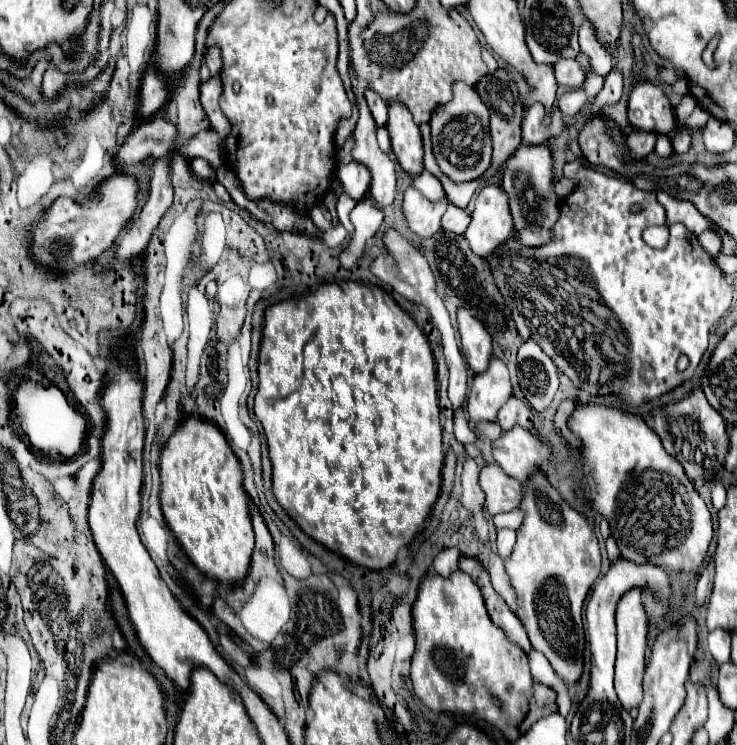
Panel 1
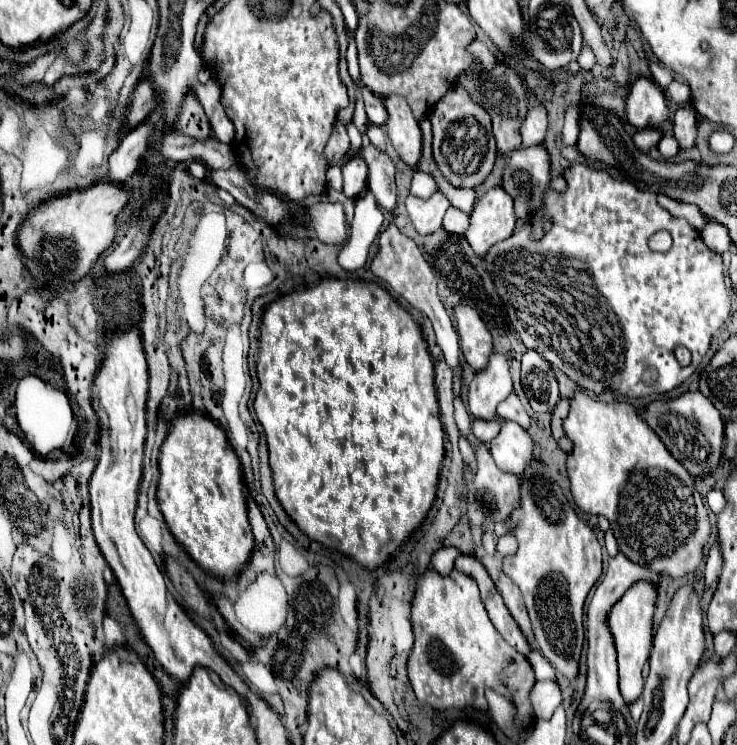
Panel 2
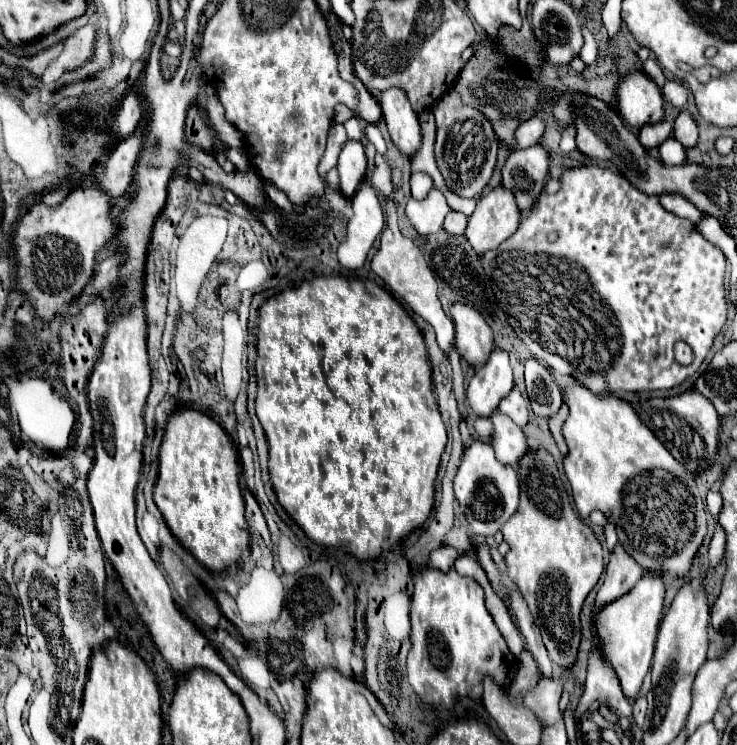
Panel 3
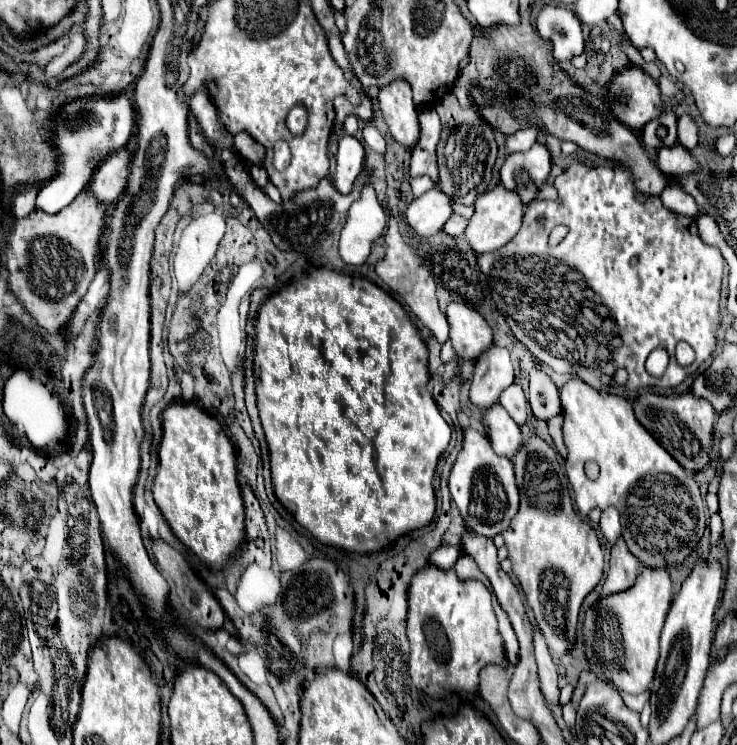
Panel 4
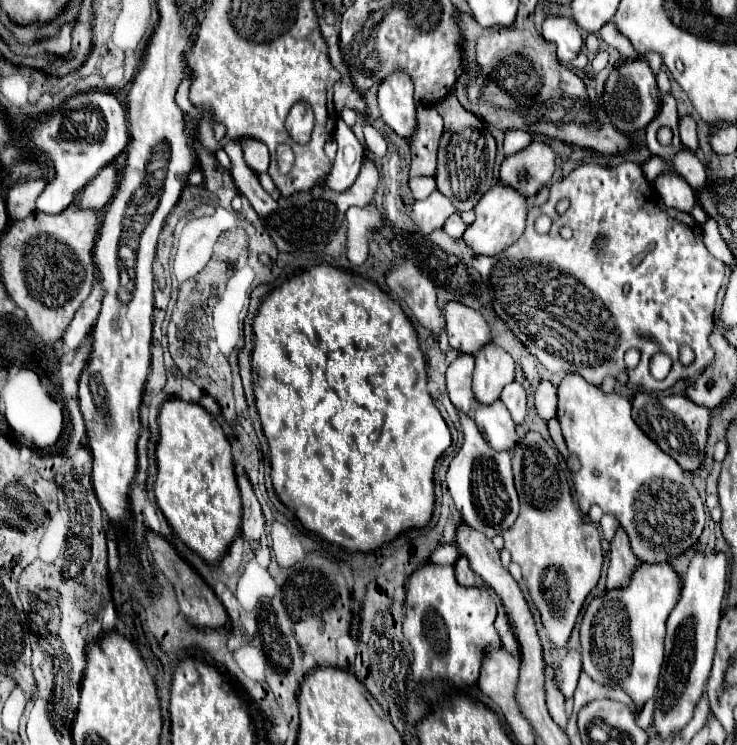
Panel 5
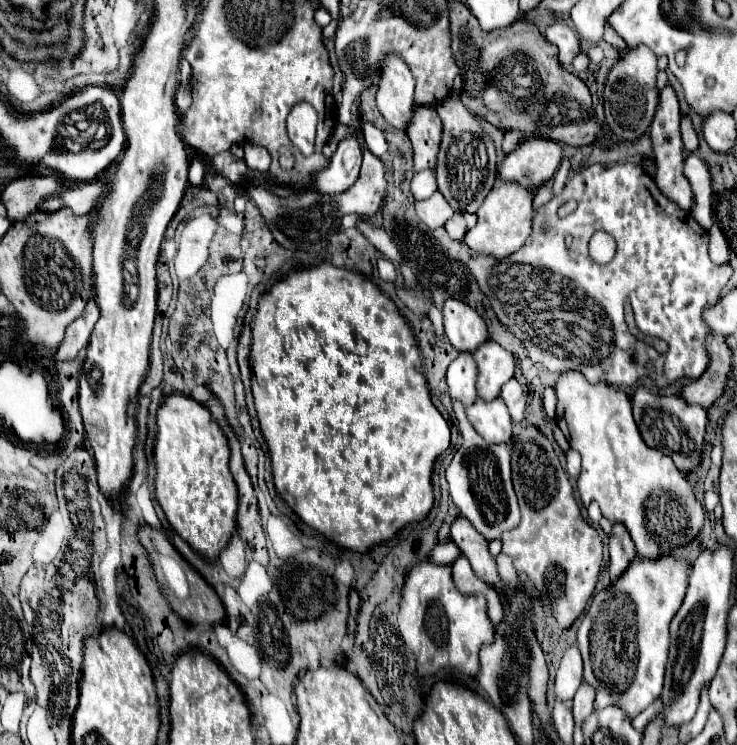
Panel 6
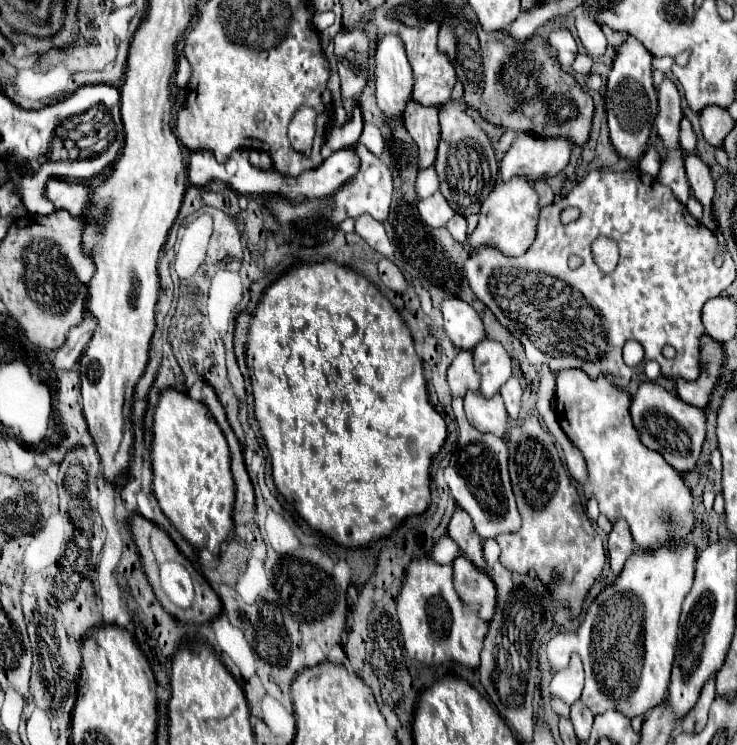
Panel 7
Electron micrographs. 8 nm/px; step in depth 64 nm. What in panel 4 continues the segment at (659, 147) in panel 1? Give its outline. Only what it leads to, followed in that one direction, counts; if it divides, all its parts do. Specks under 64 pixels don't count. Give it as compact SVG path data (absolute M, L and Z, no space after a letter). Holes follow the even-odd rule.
M674 144L670 148L660 148L656 164L662 172L668 172L668 174L696 172L700 168L698 162L690 156L690 152L680 144Z

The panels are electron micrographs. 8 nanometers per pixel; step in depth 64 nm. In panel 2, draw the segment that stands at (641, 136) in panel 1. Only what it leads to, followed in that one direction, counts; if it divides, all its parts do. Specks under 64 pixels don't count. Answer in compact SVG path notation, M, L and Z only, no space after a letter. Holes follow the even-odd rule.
M644 128L644 130L638 130L634 136L632 136L632 142L636 148L640 148L640 152L648 154L650 148L654 148L660 140L662 132L660 130L654 130L654 128Z

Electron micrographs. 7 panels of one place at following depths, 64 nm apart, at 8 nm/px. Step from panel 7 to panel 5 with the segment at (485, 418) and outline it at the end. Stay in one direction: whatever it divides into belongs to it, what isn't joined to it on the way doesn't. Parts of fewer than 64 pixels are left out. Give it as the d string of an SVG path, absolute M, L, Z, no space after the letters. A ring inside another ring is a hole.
M500 400L490 406L478 404L474 420L482 436L496 452L502 452L502 450L510 452L518 444L516 424L508 416L508 410L504 408L504 404L500 404Z

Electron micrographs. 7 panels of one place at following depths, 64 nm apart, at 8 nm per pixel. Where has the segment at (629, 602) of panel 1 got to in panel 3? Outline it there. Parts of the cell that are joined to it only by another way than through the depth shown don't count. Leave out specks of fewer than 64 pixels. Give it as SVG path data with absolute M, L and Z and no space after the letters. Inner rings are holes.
M646 574L638 580L638 584L620 600L604 606L596 616L596 630L600 636L602 652L606 660L616 670L622 692L628 700L634 700L642 688L642 680L652 666L652 652L656 644L658 622L662 618L662 602L664 602L664 582L660 576Z

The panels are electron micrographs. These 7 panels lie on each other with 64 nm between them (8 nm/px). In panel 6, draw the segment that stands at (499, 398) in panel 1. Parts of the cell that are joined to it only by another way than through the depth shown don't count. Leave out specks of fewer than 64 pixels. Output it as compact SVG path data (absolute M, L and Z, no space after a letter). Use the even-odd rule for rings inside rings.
M486 340L474 352L474 360L478 364L478 398L490 402L500 394L500 388L514 376L514 358L500 344Z

